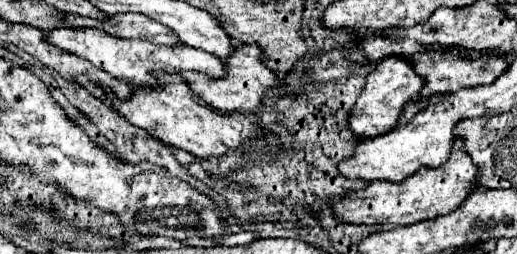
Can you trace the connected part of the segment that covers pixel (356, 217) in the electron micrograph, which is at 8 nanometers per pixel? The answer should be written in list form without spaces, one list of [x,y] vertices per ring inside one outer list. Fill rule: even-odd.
[[[457,138],[449,156],[449,162],[439,168],[421,168],[403,182],[371,182],[367,188],[349,194],[343,200],[333,200],[337,218],[353,224],[395,224],[407,226],[421,220],[437,218],[453,212],[463,200],[479,186],[479,168],[473,164],[469,154],[463,150],[463,138]]]

